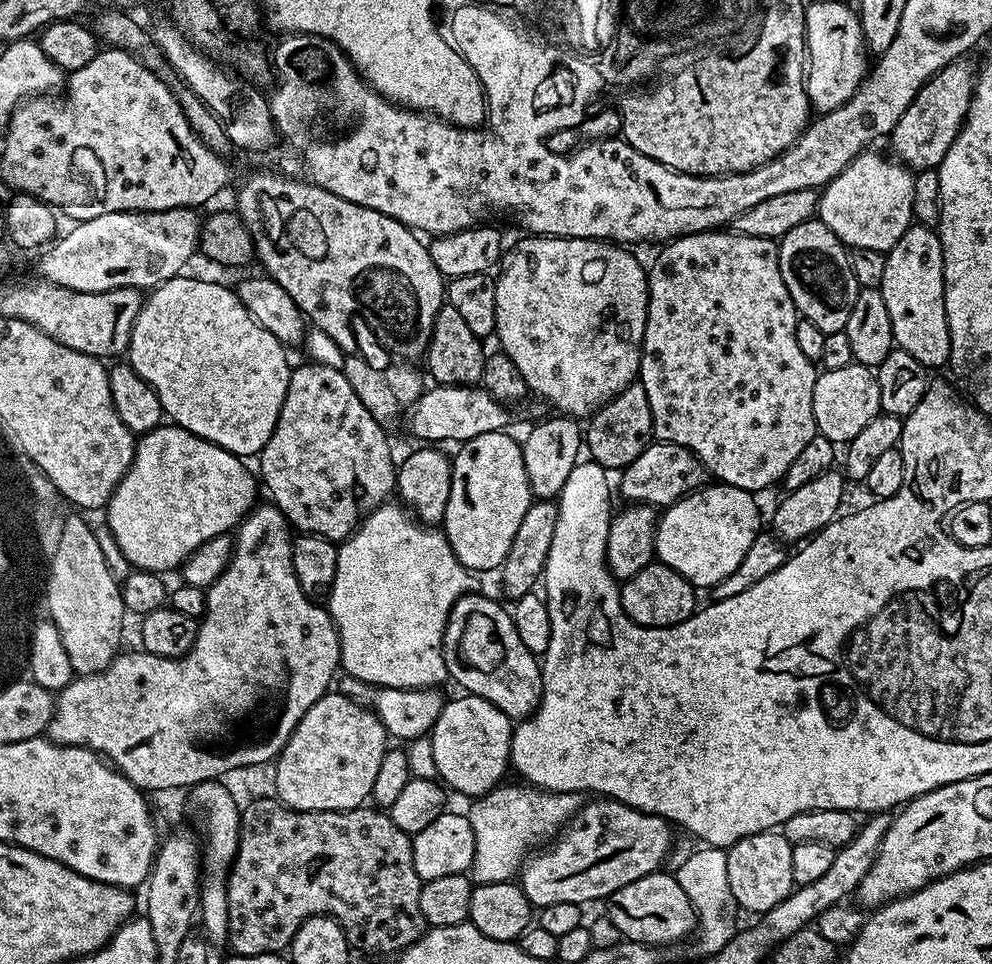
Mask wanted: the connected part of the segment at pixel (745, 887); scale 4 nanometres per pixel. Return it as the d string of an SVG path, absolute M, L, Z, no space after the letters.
M783 831L759 832L743 836L727 849L726 878L730 882L730 894L735 907L763 915L778 906L794 890L794 866L790 866L792 844L784 837Z

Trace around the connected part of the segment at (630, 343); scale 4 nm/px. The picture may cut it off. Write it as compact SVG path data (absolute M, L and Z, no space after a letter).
M540 238L535 241L536 245L520 244L517 248L509 247L507 251L503 253L502 259L498 265L498 273L495 277L496 282L496 331L494 333L495 339L500 339L499 347L508 355L509 358L514 362L514 366L518 366L518 371L522 374L522 378L526 378L528 383L529 393L541 396L544 400L549 400L553 404L555 411L557 413L563 414L565 416L571 416L573 418L583 418L591 417L593 412L596 412L599 408L603 406L605 402L611 400L612 397L617 396L627 384L633 383L640 375L640 354L644 346L644 331L646 330L646 314L648 313L648 273L646 271L645 265L640 265L640 260L632 252L619 252L619 247L616 246L598 246L597 241L594 240L562 240L559 238Z

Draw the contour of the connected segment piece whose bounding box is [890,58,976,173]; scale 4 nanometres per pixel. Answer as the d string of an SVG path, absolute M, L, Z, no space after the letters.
M968 58L951 60L946 67L934 73L920 87L910 106L906 106L906 114L898 118L890 137L891 155L913 173L939 169L942 158L946 158L946 150L950 150L950 146L954 146L954 138L958 138L970 110L975 85L976 72Z

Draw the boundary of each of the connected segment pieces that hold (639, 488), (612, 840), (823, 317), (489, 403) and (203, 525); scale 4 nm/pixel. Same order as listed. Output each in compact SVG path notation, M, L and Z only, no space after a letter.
M653 442L646 450L642 450L642 454L638 454L638 458L634 458L634 462L630 462L630 466L623 468L619 476L618 492L625 496L625 501L667 506L701 487L705 483L706 469L702 461L686 446Z
M592 798L577 810L575 816L564 825L562 831L547 846L533 851L518 873L518 883L532 903L533 909L554 906L554 902L574 902L587 906L591 900L607 901L622 886L638 882L651 872L661 871L664 859L668 860L674 847L672 841L673 825L654 814L634 810L617 800Z
M818 218L802 222L802 226L794 226L794 230L780 237L778 247L782 282L786 282L790 298L794 298L797 313L814 322L814 326L825 334L843 332L861 290L850 266L849 249Z
M441 384L439 386L432 386L425 390L420 397L415 400L411 405L410 412L412 411L412 417L409 418L408 424L412 427L414 435L420 439L420 442L440 442L436 440L456 440L455 442L463 442L470 438L478 438L478 434L490 434L491 432L502 432L505 431L509 426L508 424L508 412L509 409L503 404L499 404L489 392L484 391L483 387L480 386L469 386L466 384Z
M171 422L161 423L159 428L143 433L136 440L136 456L132 459L132 465L128 467L128 473L120 480L120 485L112 491L112 496L108 499L106 505L106 513L108 512L108 520L106 526L114 534L114 538L118 542L118 546L122 550L122 554L126 554L129 565L133 569L141 572L158 572L168 574L171 568L179 569L185 560L191 558L196 550L203 543L206 543L210 538L215 536L223 536L231 533L233 529L239 525L240 521L252 511L256 500L256 484L258 488L258 480L255 475L248 473L248 468L243 459L235 456L233 452L226 451L222 446L211 444L209 440L198 438L194 434L190 434L190 430L179 428L177 424Z

